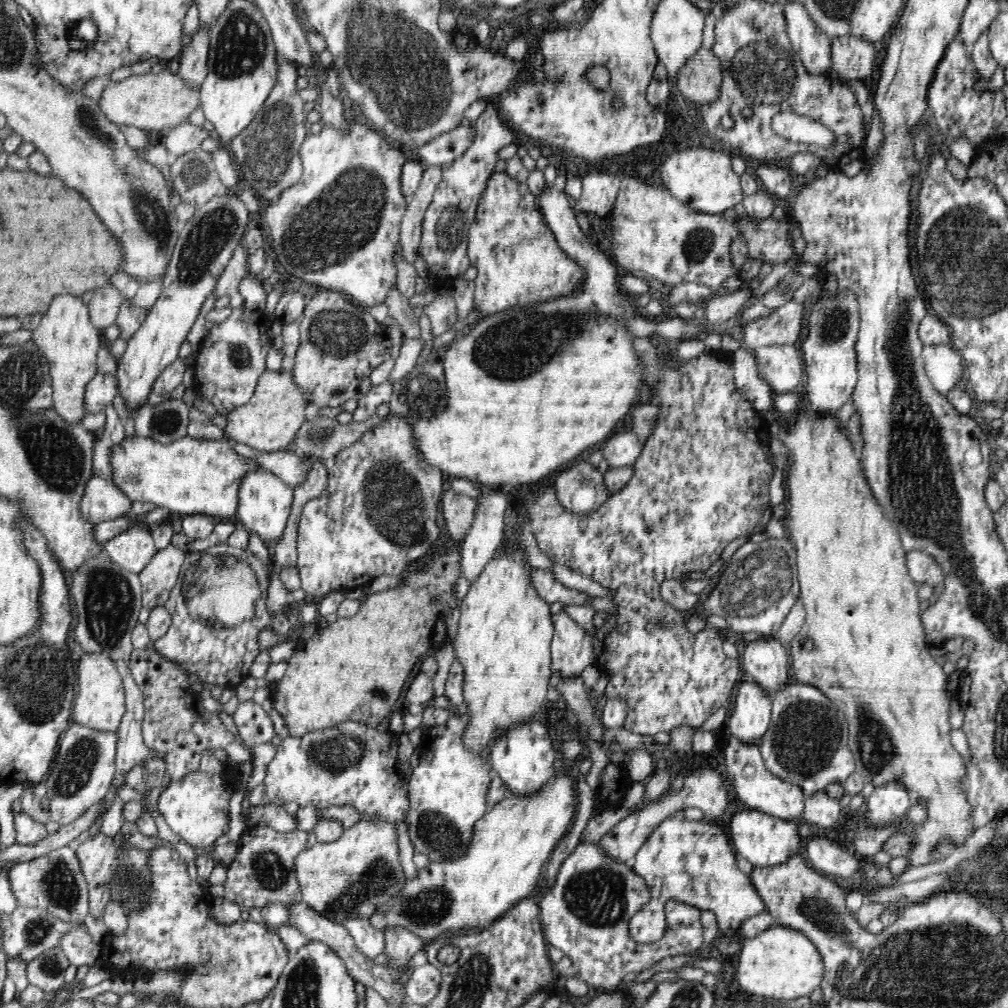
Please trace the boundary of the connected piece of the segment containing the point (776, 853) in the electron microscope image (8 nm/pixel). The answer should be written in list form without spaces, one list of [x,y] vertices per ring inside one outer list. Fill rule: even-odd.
[[[748,810],[736,813],[731,820],[732,846],[736,854],[746,858],[754,867],[776,866],[786,862],[798,854],[802,848],[802,837],[796,821],[776,819],[758,810]]]

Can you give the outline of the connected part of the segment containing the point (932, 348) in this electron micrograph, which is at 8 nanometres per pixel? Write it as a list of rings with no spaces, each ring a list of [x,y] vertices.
[[[923,345],[923,359],[934,388],[943,395],[958,386],[962,378],[962,359],[954,347],[948,345]]]

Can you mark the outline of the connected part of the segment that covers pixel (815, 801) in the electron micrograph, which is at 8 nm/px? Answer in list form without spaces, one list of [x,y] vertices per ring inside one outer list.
[[[826,791],[814,792],[805,796],[805,806],[800,819],[808,824],[815,824],[820,829],[834,826],[842,812],[838,798],[828,797]]]

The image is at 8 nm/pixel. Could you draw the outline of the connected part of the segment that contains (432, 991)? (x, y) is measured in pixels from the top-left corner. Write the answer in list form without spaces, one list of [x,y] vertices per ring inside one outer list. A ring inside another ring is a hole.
[[[427,962],[408,973],[403,987],[408,1000],[426,1006],[437,994],[441,985],[441,972]]]

